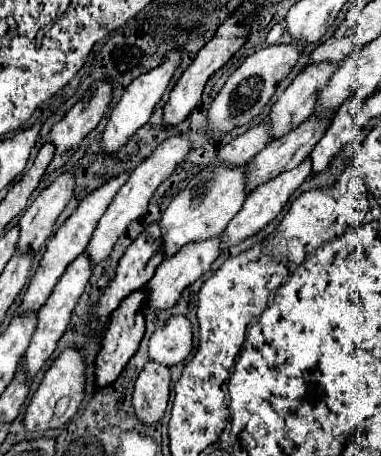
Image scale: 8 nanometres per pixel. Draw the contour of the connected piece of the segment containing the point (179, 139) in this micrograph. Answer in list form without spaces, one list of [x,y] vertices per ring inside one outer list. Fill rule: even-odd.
[[[180,132],[176,136],[170,136],[166,142],[158,144],[152,150],[152,154],[146,160],[142,160],[142,164],[130,174],[130,180],[120,188],[120,192],[116,194],[116,198],[112,200],[112,204],[108,206],[108,210],[104,212],[104,216],[100,218],[100,222],[98,222],[94,234],[92,234],[92,240],[90,240],[88,248],[86,248],[94,264],[102,262],[112,252],[112,246],[116,244],[118,236],[126,232],[128,224],[146,212],[146,206],[148,206],[150,198],[154,196],[154,192],[158,190],[158,186],[176,170],[178,164],[182,164],[186,160],[186,156],[190,154],[190,150],[192,150],[192,142],[188,140],[186,134]]]

